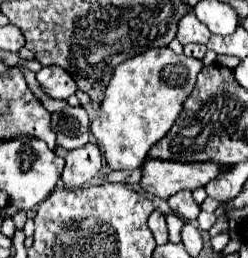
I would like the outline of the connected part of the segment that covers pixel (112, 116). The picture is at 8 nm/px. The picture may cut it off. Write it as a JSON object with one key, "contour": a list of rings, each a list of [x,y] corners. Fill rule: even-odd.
{"contour":[[[169,47],[159,49],[147,49],[145,53],[131,57],[123,61],[119,67],[115,67],[111,83],[105,89],[105,99],[97,111],[97,117],[91,123],[91,133],[97,139],[97,145],[103,151],[103,157],[111,169],[137,169],[147,159],[149,149],[161,141],[167,131],[173,127],[175,119],[183,111],[183,103],[187,95],[195,87],[195,77],[203,69],[203,63],[199,59],[177,55]]]}

